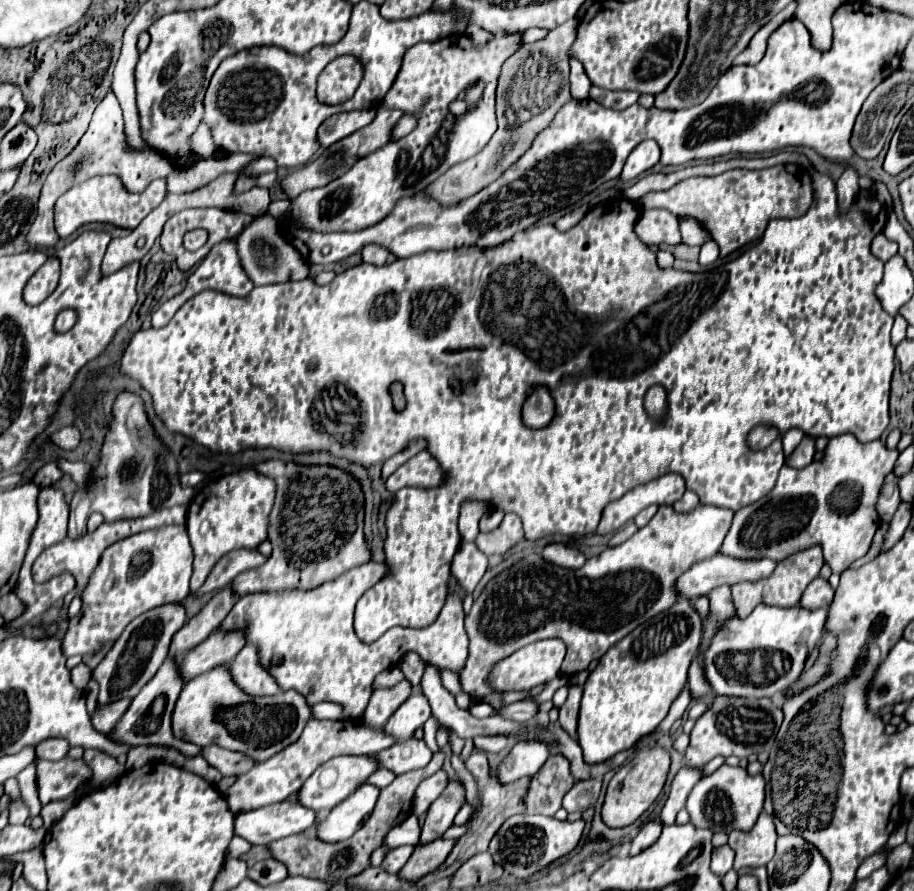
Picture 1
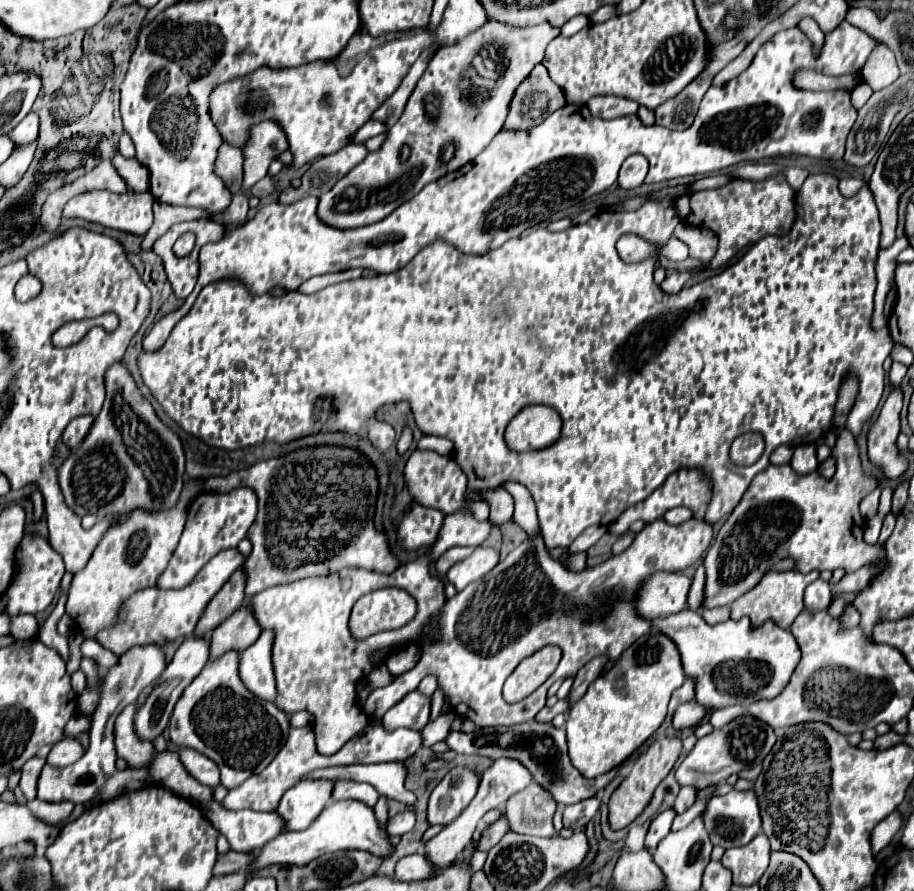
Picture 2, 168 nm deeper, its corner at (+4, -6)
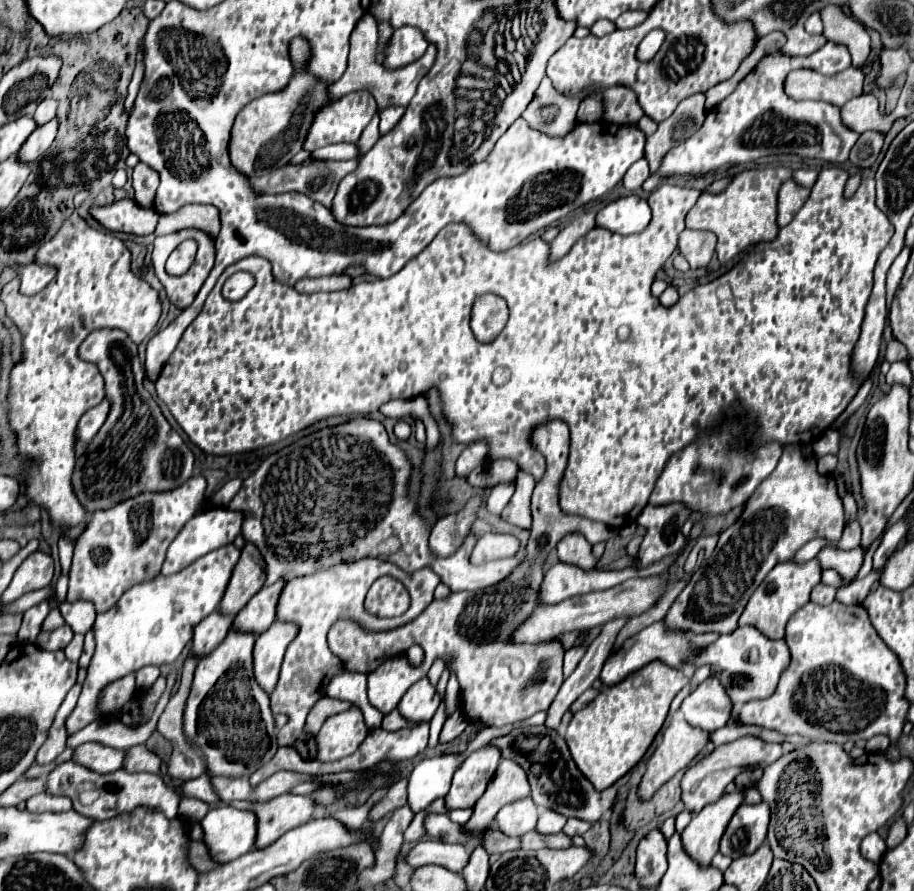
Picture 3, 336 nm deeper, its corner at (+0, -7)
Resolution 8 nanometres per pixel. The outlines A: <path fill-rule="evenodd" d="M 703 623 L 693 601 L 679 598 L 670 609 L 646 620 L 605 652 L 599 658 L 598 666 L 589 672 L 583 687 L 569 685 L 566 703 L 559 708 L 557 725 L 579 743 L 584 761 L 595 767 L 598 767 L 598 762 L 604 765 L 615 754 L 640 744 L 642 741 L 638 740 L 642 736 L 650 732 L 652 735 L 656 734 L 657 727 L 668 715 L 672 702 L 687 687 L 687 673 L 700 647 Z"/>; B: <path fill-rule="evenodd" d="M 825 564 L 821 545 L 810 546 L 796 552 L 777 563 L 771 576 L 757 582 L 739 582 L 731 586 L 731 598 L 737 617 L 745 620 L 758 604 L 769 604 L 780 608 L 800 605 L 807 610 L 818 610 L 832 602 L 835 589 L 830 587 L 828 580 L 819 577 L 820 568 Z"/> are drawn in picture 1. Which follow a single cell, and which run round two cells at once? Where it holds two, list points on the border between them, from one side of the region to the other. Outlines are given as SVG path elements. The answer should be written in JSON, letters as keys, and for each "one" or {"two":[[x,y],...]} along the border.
{"A":{"two":[[583,687],[577,717],[577,740]]},"B":{"two":[[818,577],[803,590],[798,601],[799,604]]}}

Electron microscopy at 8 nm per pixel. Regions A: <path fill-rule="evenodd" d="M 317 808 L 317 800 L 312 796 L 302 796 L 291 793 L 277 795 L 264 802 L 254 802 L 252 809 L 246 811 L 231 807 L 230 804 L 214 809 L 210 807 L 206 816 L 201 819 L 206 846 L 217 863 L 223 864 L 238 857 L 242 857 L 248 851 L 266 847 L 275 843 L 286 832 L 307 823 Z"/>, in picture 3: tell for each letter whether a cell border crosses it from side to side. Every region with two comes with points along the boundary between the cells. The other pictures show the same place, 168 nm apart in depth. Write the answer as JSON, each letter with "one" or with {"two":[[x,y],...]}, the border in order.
{"A":{"two":[[254,811],[257,817],[256,846]]}}

